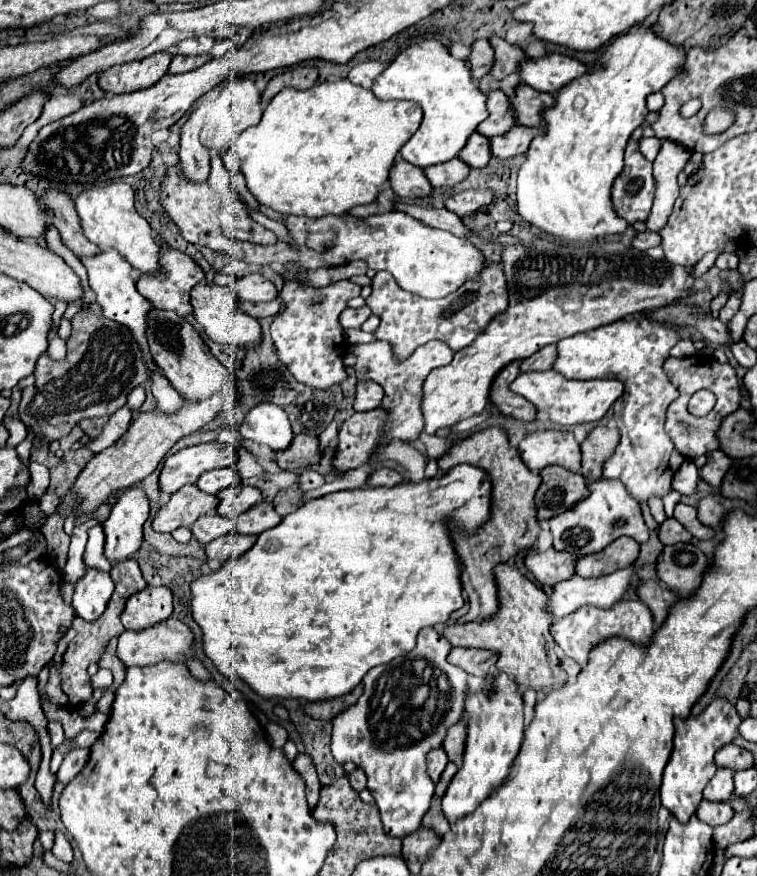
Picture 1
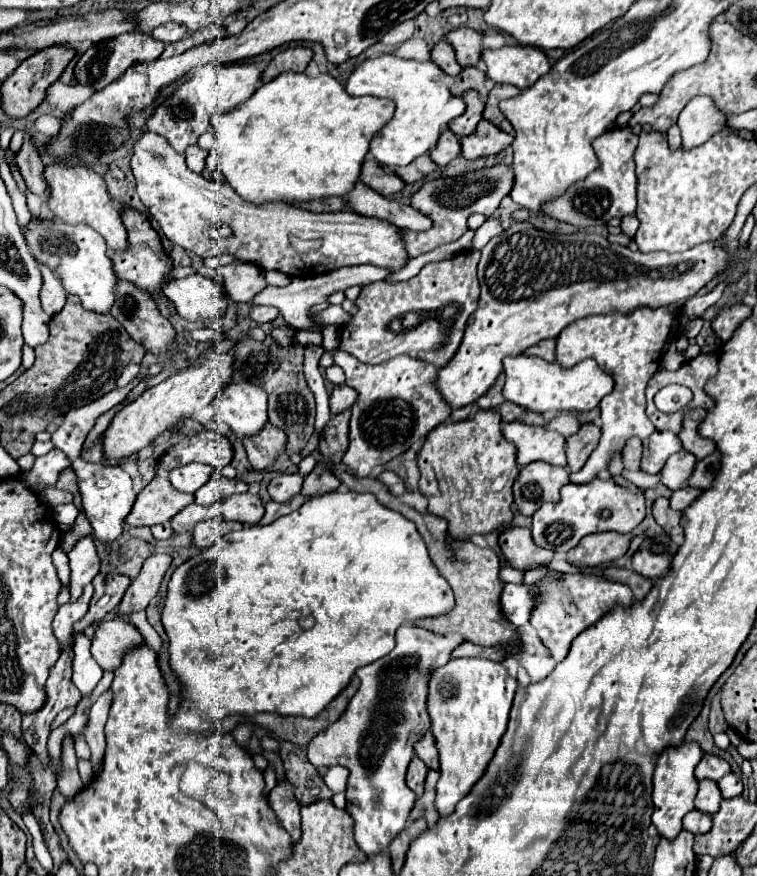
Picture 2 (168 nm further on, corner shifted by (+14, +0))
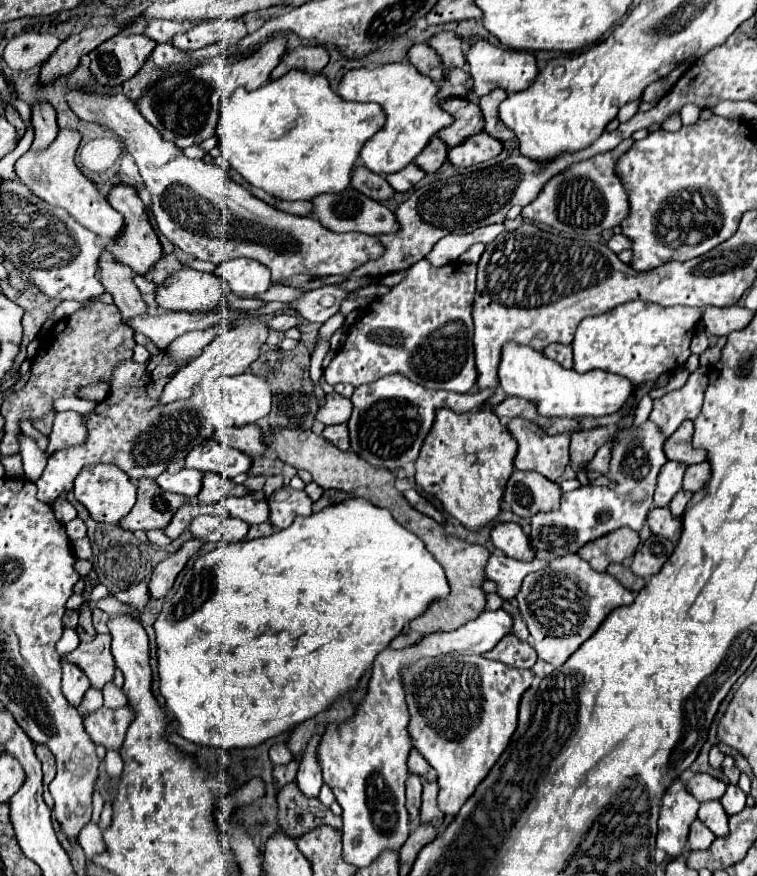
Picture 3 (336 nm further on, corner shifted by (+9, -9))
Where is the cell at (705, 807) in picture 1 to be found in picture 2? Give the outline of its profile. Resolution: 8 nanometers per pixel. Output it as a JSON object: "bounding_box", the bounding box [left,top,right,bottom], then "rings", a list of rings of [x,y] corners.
{"bounding_box":[684,810,712,834],"rings":[[[690,810],[684,816],[684,828],[690,830],[692,834],[704,834],[710,830],[710,826],[712,826],[712,816],[708,816],[700,810]]]}

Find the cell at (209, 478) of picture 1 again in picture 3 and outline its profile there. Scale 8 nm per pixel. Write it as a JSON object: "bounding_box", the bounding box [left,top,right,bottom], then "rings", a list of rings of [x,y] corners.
{"bounding_box":[155,469,201,497],"rings":[[[181,469],[177,473],[161,473],[155,481],[161,489],[171,491],[171,493],[179,493],[185,497],[197,497],[197,491],[201,489],[201,471],[197,469]]]}

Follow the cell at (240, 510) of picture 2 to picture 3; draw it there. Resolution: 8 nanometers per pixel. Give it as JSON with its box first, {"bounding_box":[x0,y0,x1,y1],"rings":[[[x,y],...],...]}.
{"bounding_box":[223,491,269,525],"rings":[[[249,491],[249,495],[243,497],[227,497],[223,503],[231,517],[243,519],[249,525],[265,523],[269,519],[269,505],[263,491]]]}

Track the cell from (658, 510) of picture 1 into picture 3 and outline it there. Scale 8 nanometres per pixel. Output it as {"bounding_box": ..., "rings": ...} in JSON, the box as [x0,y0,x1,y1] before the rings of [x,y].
{"bounding_box":[587,443,611,475],"rings":[[[607,443],[597,451],[593,461],[587,465],[587,471],[599,471],[599,473],[605,475],[607,467],[609,467],[609,455],[611,455],[611,449],[609,449],[609,443]]]}

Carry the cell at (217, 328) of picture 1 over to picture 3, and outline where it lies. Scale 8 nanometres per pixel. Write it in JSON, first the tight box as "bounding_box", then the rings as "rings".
{"bounding_box":[155,267,221,311],"rings":[[[183,267],[157,287],[155,301],[169,311],[207,311],[219,303],[221,285],[217,273]]]}

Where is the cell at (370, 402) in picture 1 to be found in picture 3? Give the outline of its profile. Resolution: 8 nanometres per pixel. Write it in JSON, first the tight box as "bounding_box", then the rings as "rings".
{"bounding_box":[317,393,351,425],"rings":[[[337,393],[325,395],[325,405],[319,407],[317,411],[317,421],[323,425],[339,425],[349,421],[351,417],[351,401],[347,397],[341,397]]]}

